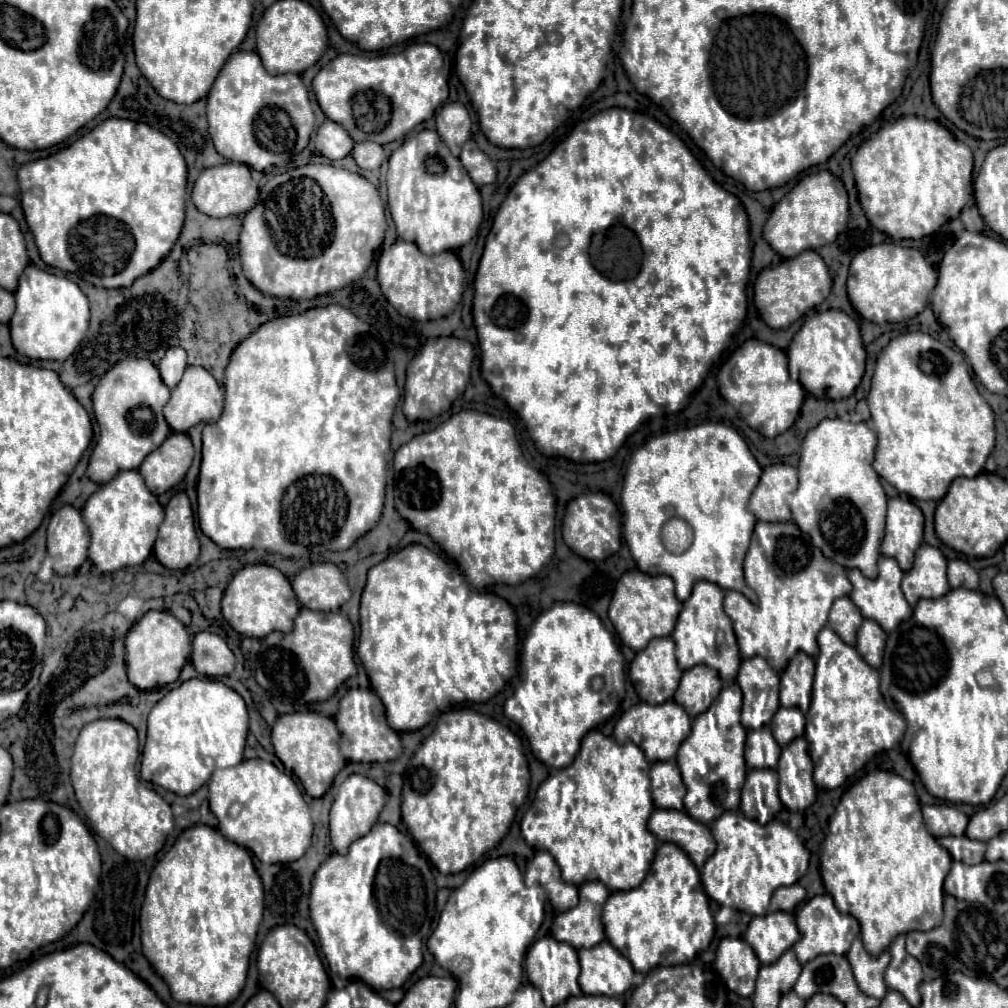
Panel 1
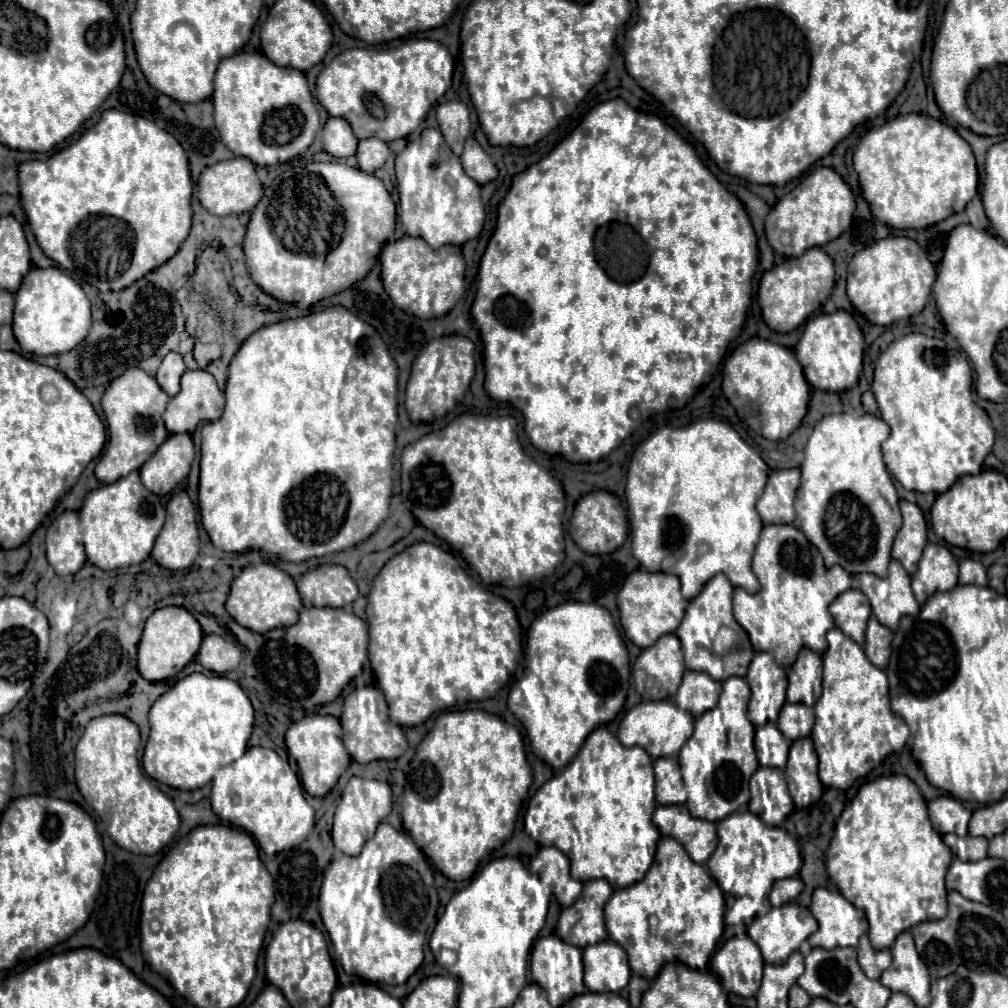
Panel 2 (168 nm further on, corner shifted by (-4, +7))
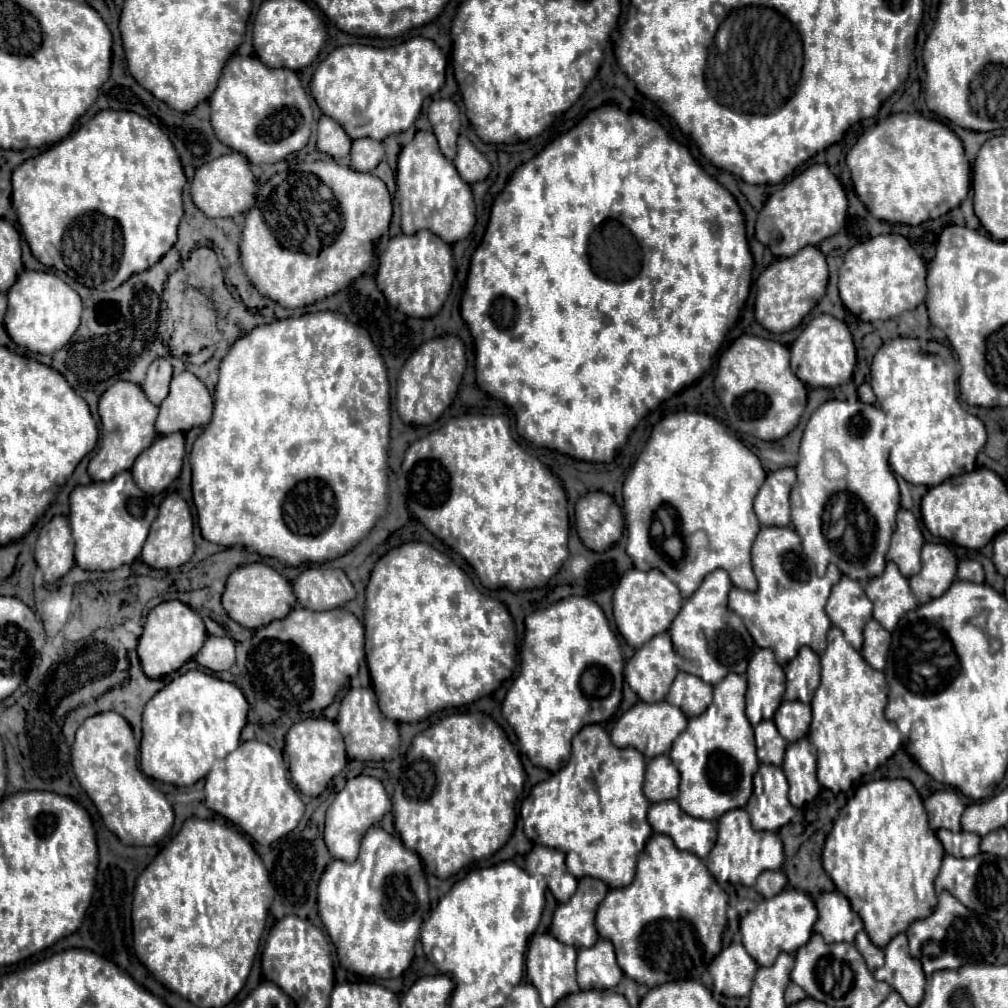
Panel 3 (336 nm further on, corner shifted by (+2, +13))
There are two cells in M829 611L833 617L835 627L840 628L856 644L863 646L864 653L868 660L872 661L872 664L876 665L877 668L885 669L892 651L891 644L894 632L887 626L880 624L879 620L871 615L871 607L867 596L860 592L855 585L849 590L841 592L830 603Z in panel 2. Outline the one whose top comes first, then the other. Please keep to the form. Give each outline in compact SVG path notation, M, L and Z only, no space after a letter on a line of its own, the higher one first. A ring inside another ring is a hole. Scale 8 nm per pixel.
M855 585L845 590L830 603L830 615L833 617L835 627L840 628L846 636L852 638L863 646L865 641L865 628L871 615L869 600Z
M870 615L865 628L863 650L868 660L877 668L885 669L892 651L893 631L880 624L879 620Z

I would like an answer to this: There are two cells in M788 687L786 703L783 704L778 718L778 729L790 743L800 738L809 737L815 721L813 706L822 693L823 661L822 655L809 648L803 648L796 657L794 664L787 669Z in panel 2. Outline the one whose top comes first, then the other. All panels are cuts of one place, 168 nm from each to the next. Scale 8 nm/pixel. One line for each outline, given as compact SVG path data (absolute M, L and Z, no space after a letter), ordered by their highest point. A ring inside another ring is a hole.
M803 648L794 664L787 669L788 687L786 699L789 703L815 706L822 693L823 661L822 655L809 648Z
M783 704L778 718L778 729L790 743L800 738L809 737L815 721L813 707L806 704Z

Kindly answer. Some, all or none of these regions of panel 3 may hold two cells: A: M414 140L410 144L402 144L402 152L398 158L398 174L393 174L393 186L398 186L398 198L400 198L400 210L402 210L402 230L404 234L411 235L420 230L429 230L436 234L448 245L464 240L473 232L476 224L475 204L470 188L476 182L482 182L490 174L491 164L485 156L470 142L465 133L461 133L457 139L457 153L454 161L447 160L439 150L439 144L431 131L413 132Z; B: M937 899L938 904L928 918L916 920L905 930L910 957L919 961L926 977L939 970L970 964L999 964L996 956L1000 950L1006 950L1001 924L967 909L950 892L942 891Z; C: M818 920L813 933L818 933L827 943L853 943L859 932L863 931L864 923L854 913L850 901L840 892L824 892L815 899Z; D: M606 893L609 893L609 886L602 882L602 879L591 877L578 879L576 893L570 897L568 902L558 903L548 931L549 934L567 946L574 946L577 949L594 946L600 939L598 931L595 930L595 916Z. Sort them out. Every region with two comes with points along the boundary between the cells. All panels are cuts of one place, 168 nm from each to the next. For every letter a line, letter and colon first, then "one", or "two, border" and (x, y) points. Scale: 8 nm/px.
A: two, border (453, 161), (452, 165), (458, 175), (470, 185)
B: one
C: one
D: one

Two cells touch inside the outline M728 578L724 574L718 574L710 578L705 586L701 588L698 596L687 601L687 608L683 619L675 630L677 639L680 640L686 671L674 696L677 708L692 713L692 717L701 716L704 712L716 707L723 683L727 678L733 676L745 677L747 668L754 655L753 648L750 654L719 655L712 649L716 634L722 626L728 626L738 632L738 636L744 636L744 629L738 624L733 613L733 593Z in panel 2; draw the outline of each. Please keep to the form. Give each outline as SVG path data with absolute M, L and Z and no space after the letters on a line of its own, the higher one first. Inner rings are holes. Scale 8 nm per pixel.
M718 574L710 578L705 586L701 588L698 596L687 601L687 608L683 619L675 630L677 639L680 640L684 662L687 669L706 672L714 680L724 683L727 678L733 676L745 677L747 668L754 655L753 648L750 648L750 654L731 654L719 655L712 649L715 643L716 634L722 626L728 626L738 632L738 636L744 636L744 629L738 624L733 613L733 593L735 587L732 587L728 578L724 574Z
M686 669L673 701L677 708L697 717L716 707L721 689L723 683L708 673Z

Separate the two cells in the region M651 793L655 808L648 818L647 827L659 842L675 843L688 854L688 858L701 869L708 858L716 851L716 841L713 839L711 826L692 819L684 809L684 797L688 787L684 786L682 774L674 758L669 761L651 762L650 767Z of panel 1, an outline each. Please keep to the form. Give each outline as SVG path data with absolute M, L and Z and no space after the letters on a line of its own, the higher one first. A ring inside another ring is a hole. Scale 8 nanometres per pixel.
M674 758L669 761L651 762L649 774L655 808L686 811L684 797L688 787L684 786L682 774Z
M654 808L647 827L660 843L675 843L685 851L699 869L704 867L708 858L716 851L711 826L692 819L684 810Z

